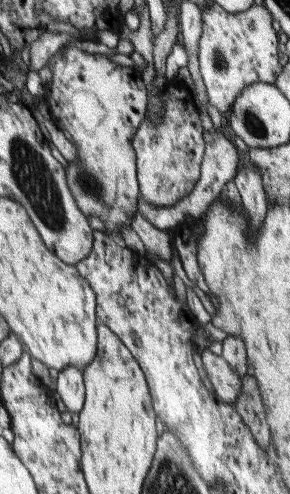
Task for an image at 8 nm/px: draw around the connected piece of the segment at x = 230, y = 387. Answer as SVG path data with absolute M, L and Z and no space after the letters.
M198 349L198 357L200 357L200 373L204 377L208 377L214 395L222 401L222 403L232 403L234 395L238 393L240 387L240 379L236 377L236 373L228 367L228 363L222 359L222 355L214 355L210 353L210 349L200 351Z

